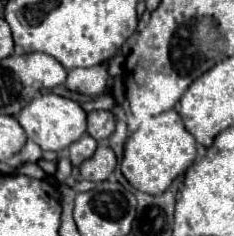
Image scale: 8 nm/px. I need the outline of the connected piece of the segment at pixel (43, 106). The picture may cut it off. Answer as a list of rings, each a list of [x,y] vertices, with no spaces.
[[[44,92],[31,100],[27,108],[17,116],[19,124],[27,132],[29,140],[37,142],[43,150],[63,150],[87,132],[87,112],[73,100],[63,98],[52,92]]]

